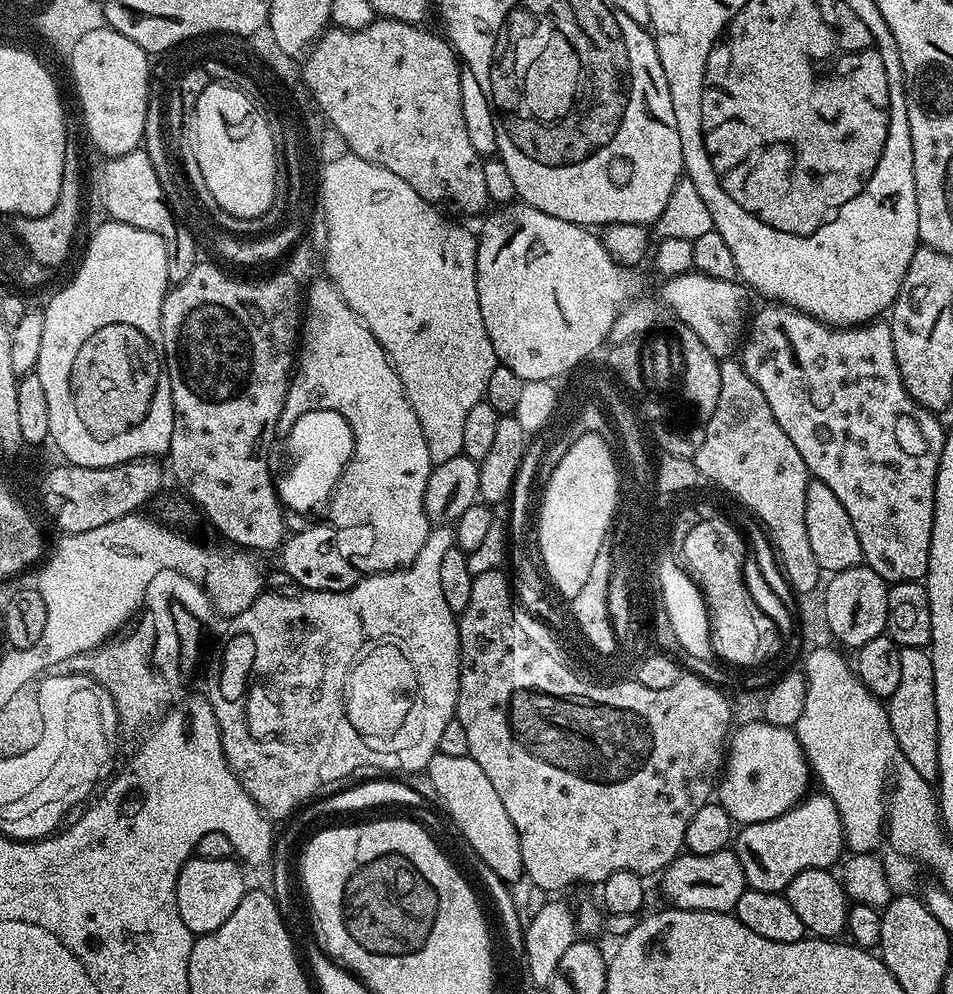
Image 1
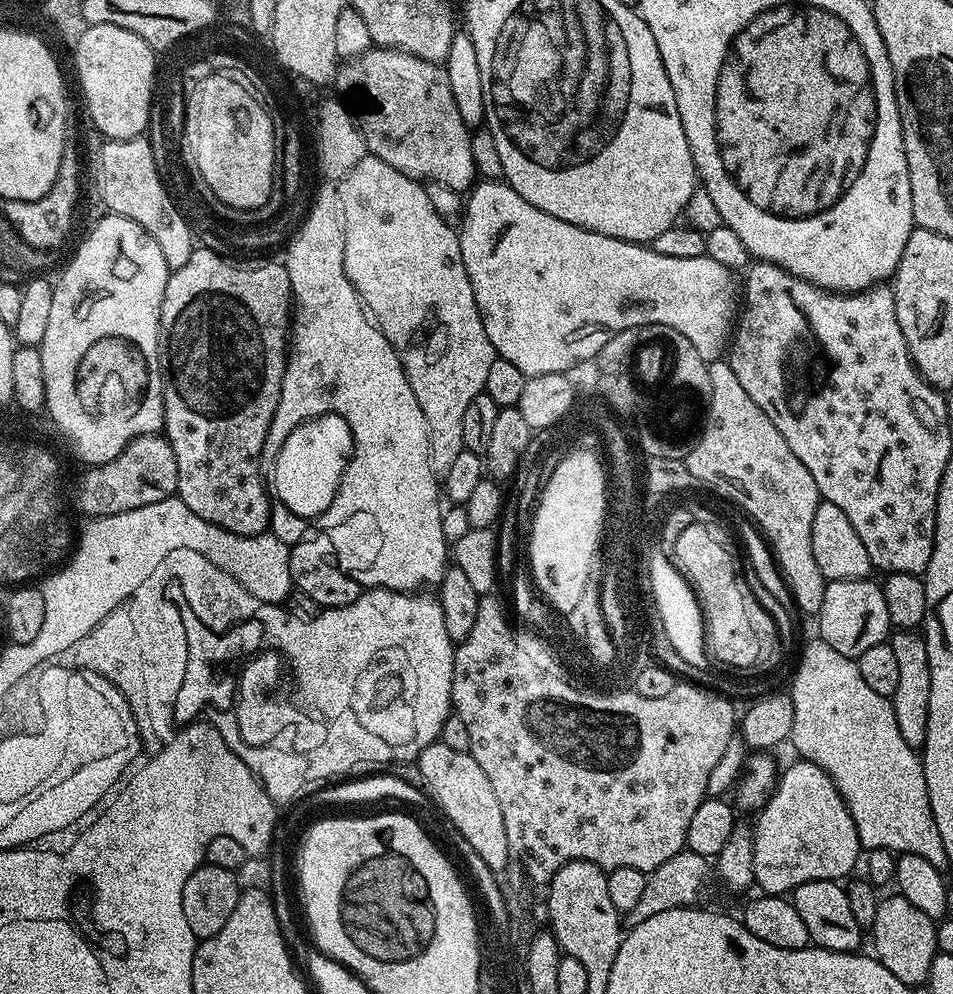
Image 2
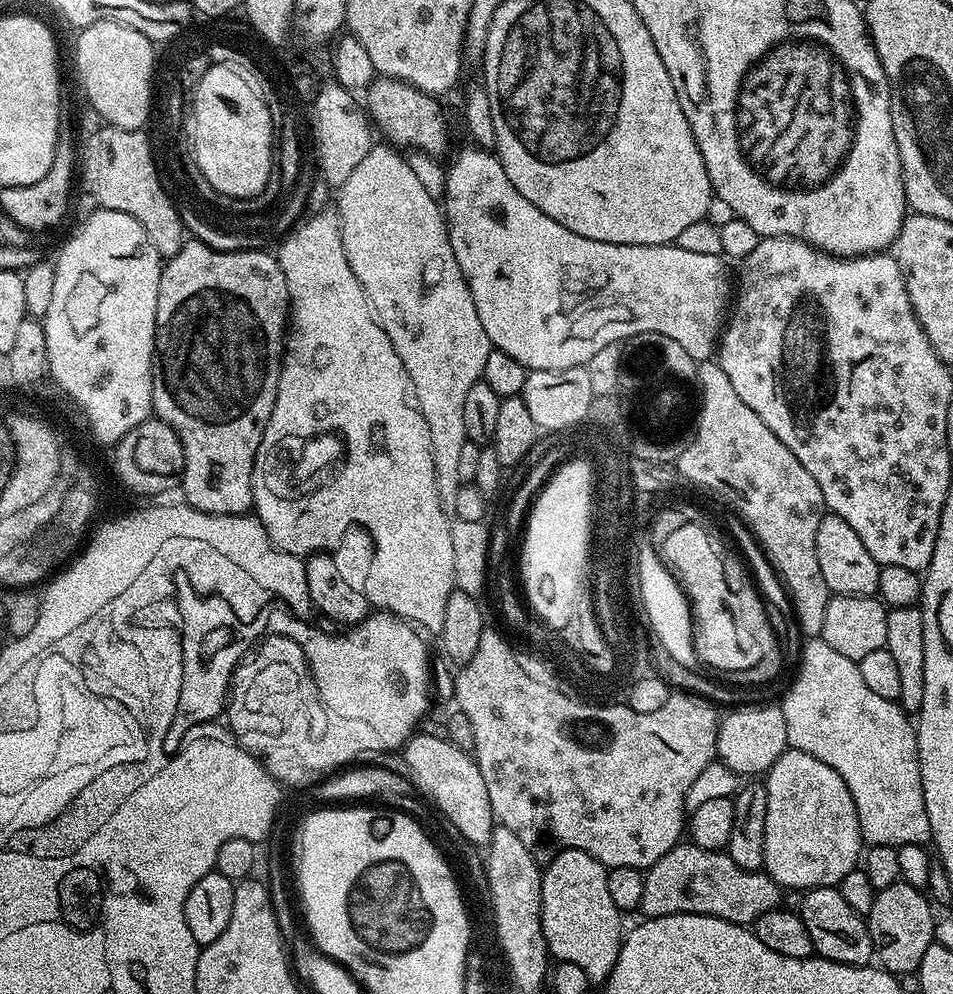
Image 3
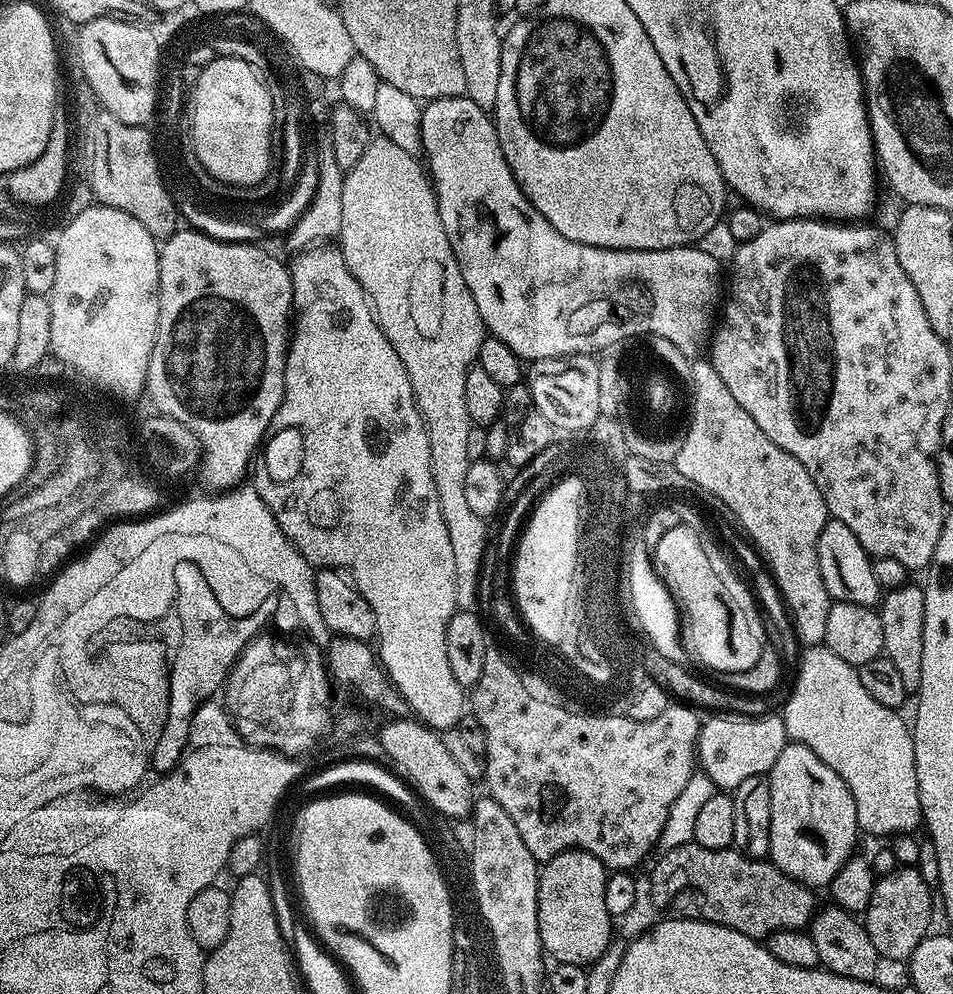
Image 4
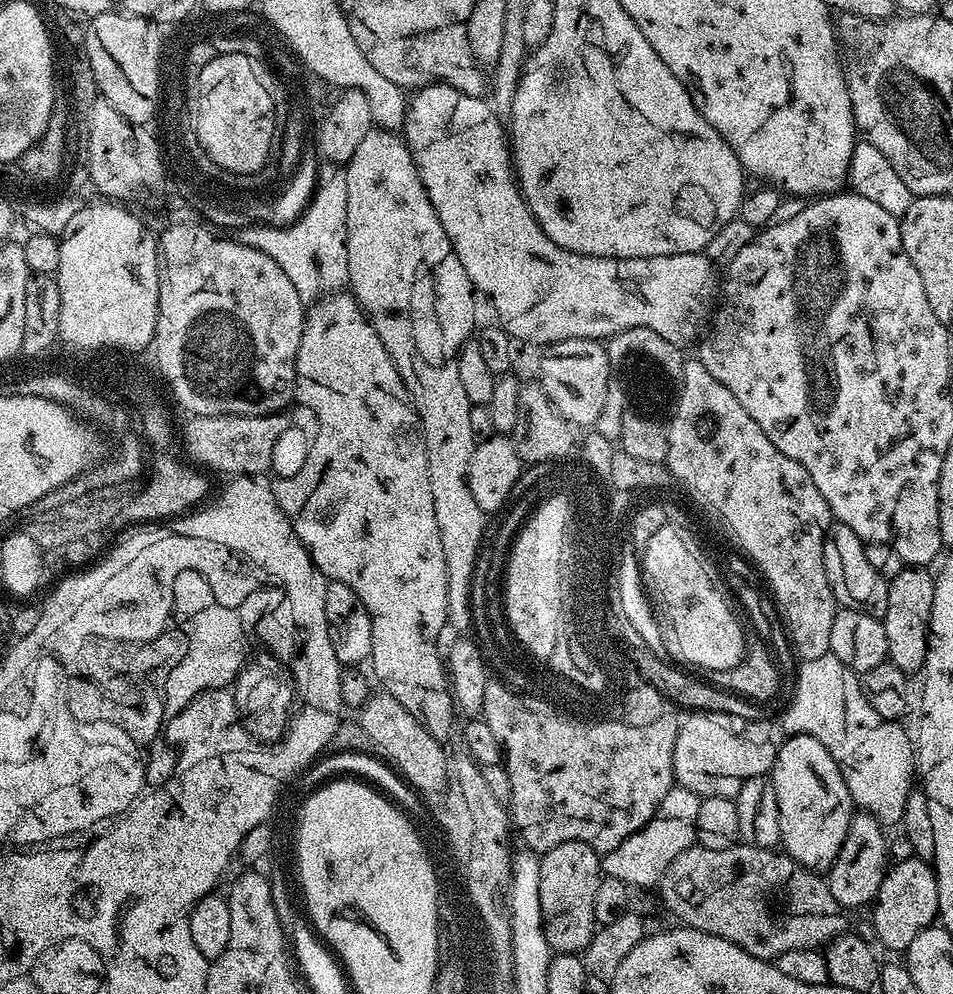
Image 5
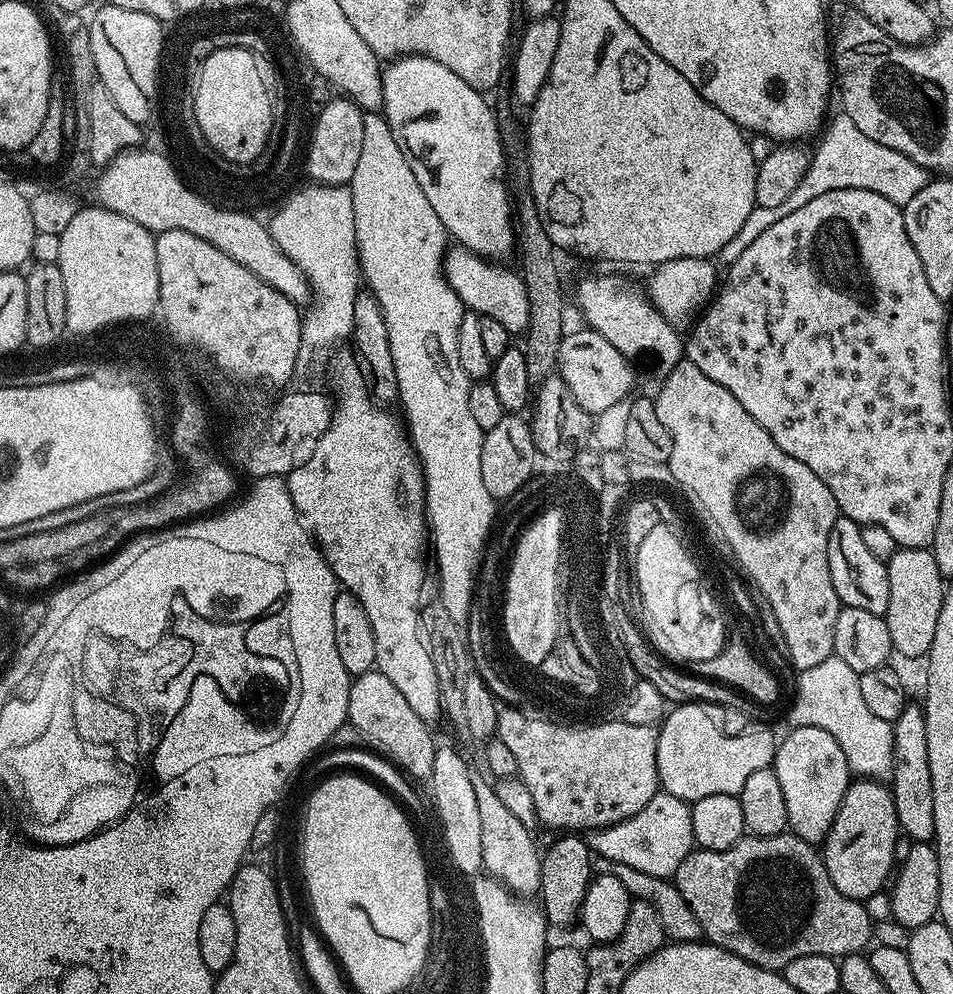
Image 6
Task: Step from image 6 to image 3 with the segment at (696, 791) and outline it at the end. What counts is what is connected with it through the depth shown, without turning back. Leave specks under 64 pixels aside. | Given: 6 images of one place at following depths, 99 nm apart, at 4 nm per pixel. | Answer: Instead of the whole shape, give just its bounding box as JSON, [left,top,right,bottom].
[716,702,788,778]

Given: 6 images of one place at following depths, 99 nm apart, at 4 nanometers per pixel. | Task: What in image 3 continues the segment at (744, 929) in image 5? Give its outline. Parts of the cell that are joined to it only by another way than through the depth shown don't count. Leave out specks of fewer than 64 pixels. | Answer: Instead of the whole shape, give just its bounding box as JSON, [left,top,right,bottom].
[639,842,781,926]

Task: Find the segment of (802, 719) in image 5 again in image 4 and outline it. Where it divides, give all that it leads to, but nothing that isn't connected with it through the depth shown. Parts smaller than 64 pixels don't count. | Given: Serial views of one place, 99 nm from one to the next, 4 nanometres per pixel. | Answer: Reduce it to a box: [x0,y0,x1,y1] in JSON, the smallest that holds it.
[782,646,924,838]

